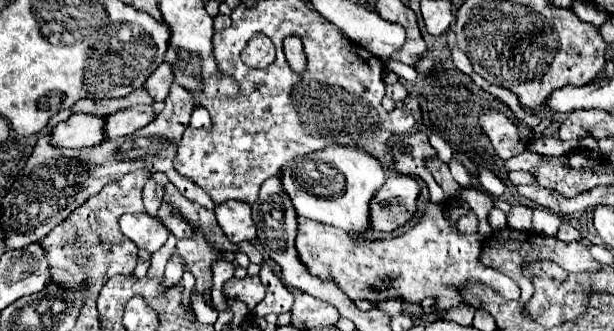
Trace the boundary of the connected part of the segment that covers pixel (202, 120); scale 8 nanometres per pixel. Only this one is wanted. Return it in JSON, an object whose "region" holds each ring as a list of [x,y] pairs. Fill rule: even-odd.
{"region":[[[197,107],[195,111],[193,111],[193,117],[191,117],[191,127],[209,127],[211,125],[211,117],[209,117],[209,113],[203,109],[203,107]]]}

